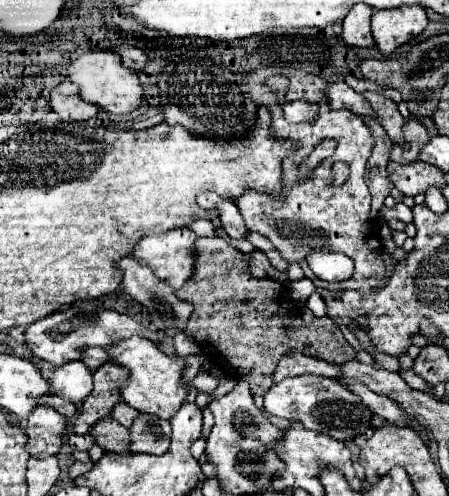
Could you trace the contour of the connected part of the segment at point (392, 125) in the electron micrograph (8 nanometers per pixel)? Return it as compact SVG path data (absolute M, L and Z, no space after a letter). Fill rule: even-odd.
M363 93L365 99L371 103L373 111L379 115L381 127L387 131L387 135L391 137L391 141L401 141L401 129L405 125L405 119L401 117L397 103L393 103L389 97L383 97L379 93Z

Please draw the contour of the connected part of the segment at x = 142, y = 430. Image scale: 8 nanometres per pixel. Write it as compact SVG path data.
M143 413L135 419L131 431L131 449L133 453L151 453L161 455L169 451L169 421L155 419Z

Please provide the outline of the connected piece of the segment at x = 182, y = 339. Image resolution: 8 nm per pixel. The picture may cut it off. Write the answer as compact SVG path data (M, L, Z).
M177 333L177 335L173 337L173 343L175 343L175 353L177 353L177 355L183 355L183 357L197 355L197 353L201 351L199 345L197 345L191 337L187 337L185 333Z

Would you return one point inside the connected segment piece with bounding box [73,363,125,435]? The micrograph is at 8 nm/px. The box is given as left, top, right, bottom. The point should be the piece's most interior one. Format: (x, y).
(107, 392)

